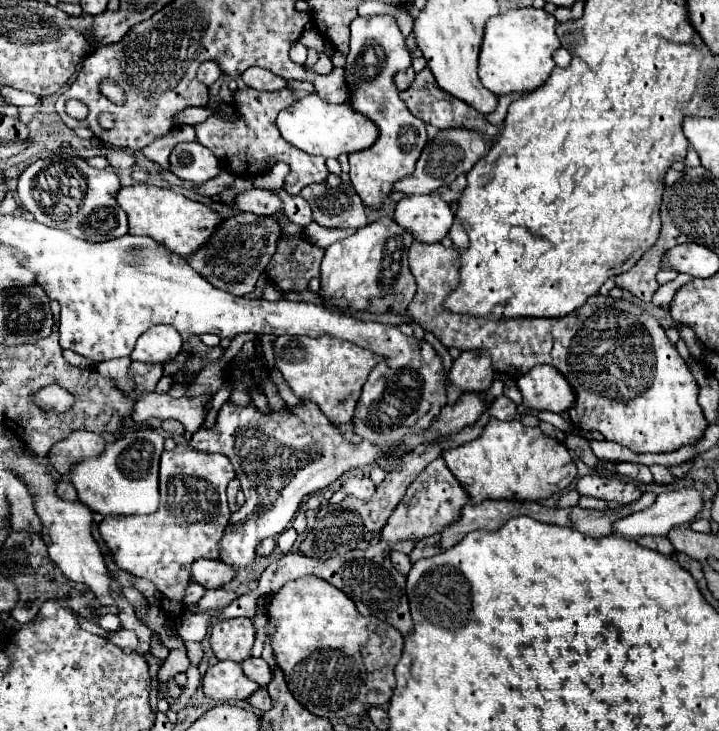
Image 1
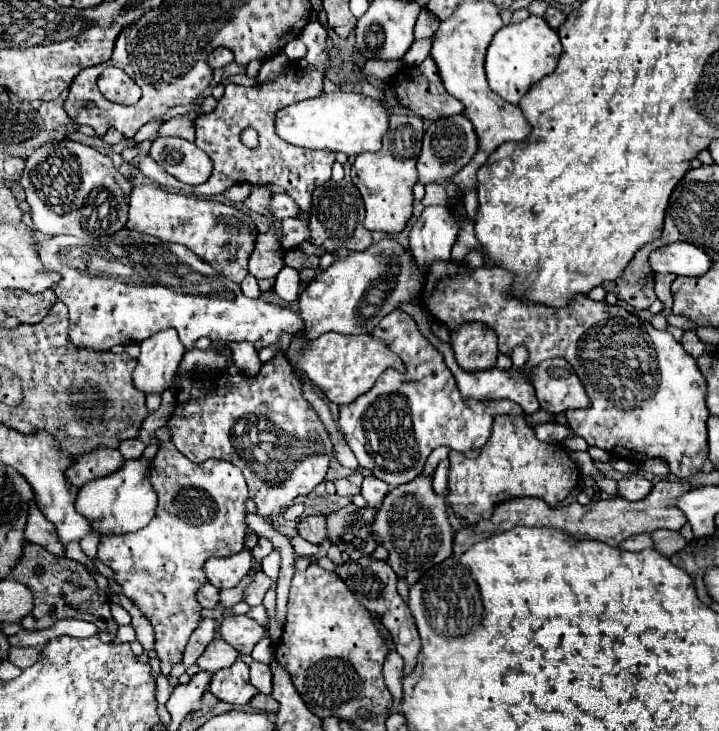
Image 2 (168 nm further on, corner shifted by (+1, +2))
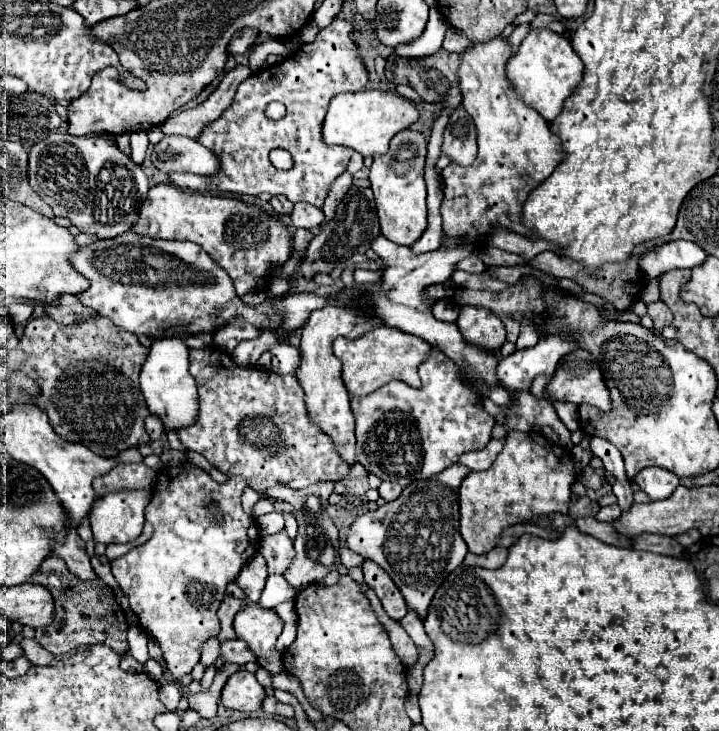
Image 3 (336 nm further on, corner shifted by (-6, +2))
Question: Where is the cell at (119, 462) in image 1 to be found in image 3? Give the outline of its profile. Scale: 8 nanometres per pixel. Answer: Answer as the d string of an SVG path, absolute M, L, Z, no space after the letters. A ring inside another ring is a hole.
M151 489L109 491L105 493L105 497L99 497L89 511L89 525L91 525L95 541L105 543L105 545L135 541L143 531L145 507L149 505L149 499L151 499Z

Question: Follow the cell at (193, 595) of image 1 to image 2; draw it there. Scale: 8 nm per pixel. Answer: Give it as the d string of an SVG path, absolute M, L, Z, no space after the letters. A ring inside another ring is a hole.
M206 583L206 585L202 587L202 591L198 591L198 601L200 601L202 607L214 609L214 607L218 605L218 601L220 601L220 591L218 591L214 585Z

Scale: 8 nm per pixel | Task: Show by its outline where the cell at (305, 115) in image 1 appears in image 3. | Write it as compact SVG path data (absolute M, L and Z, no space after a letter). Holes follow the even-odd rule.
M357 91L343 93L331 99L325 121L323 121L323 141L329 145L345 145L359 151L363 157L381 155L389 149L389 141L395 133L411 127L419 119L419 111L413 101L403 99L389 91Z

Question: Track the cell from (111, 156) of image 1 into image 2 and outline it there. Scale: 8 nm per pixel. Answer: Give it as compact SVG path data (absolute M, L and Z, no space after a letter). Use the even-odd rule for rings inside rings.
M310 21L304 31L302 31L302 41L306 45L306 55L300 61L290 61L286 69L272 81L268 83L258 83L254 87L240 87L240 85L226 85L222 99L218 101L218 107L210 115L202 115L196 121L196 145L208 153L208 157L214 163L214 173L212 177L202 183L202 185L186 185L180 183L178 179L158 167L154 159L144 157L140 161L140 171L150 177L154 183L168 187L168 189L178 189L184 193L192 193L198 197L212 197L220 195L232 185L238 183L250 183L250 185L278 185L282 187L298 205L302 211L310 211L312 207L312 191L320 185L324 185L330 175L332 175L332 165L336 161L334 151L312 151L312 149L302 149L296 145L290 145L288 141L280 139L270 127L274 127L276 121L276 111L284 109L288 105L294 105L304 99L318 97L324 89L324 77L326 69L330 67L328 59L328 27L316 21ZM246 127L254 127L260 135L260 145L256 149L248 149L240 141L240 133Z

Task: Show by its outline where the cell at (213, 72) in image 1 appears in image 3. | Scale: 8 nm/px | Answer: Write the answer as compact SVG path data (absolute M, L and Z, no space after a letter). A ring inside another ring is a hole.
M251 29L239 31L239 33L231 39L231 43L229 43L229 47L227 47L227 53L229 53L229 55L243 55L243 53L249 49L249 45L255 43L255 39L257 39L257 31L251 31Z

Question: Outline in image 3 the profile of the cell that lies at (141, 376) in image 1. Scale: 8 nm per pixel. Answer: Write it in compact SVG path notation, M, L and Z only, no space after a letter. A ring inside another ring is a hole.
M39 317L27 323L17 349L7 351L3 365L23 371L39 383L41 395L31 403L47 413L53 429L65 441L81 443L101 457L117 457L145 439L149 443L145 431L149 409L137 381L145 359L147 349L137 337L119 331L105 317L73 325Z

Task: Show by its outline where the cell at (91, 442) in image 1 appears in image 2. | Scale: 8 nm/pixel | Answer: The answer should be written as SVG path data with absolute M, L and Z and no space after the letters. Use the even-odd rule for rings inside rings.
M100 447L92 453L86 453L74 461L74 465L66 471L66 477L70 483L82 487L88 481L94 481L98 477L112 475L124 465L124 457L118 449L106 449Z

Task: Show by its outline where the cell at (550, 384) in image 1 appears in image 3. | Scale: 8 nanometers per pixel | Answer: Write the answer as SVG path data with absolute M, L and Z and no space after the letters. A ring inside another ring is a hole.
M571 351L557 365L555 375L547 383L551 401L567 401L573 405L589 403L601 411L611 409L609 391L603 383L601 371L593 365L587 351Z

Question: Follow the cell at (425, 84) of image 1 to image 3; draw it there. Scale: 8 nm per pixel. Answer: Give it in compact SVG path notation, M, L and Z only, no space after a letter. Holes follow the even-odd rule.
M445 49L437 51L431 57L423 57L423 59L405 59L405 57L397 57L393 53L393 57L387 59L387 79L397 83L405 83L409 87L413 87L417 91L417 95L433 105L441 105L441 107L451 107L457 109L461 105L461 91L457 85L457 65L459 65L459 55L457 53L449 53Z

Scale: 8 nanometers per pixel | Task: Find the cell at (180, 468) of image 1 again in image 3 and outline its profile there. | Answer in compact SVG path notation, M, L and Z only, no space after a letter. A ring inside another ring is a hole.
M185 463L175 473L161 473L155 487L153 499L145 509L145 520L153 525L151 539L113 559L111 569L121 591L129 597L129 607L139 617L139 625L159 641L169 675L173 679L181 679L199 663L201 643L219 635L221 625L217 609L225 597L225 587L237 577L247 559L257 553L261 535L253 519L241 509L241 495L247 489L241 475L227 475L227 479L219 483L205 469Z

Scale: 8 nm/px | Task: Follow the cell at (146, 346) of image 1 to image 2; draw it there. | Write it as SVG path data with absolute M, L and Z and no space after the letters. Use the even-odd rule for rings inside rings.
M158 331L140 343L138 365L132 373L134 387L142 393L164 393L174 387L178 365L186 353L176 331Z

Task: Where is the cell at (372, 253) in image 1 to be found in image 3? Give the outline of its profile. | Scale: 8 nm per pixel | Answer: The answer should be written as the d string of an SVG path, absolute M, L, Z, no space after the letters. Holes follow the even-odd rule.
M363 287L353 289L339 289L333 295L327 295L327 303L323 309L313 311L307 319L307 325L301 333L301 365L295 373L295 377L301 381L301 387L305 391L307 409L317 421L317 425L333 439L339 455L353 465L355 463L355 421L349 409L349 393L343 387L341 381L341 361L333 355L331 343L335 337L347 337L357 339L365 335L367 331L373 331L377 327L383 327L383 319L377 317L373 307L363 307L361 299L365 291ZM347 291L353 291L355 295L347 295Z

